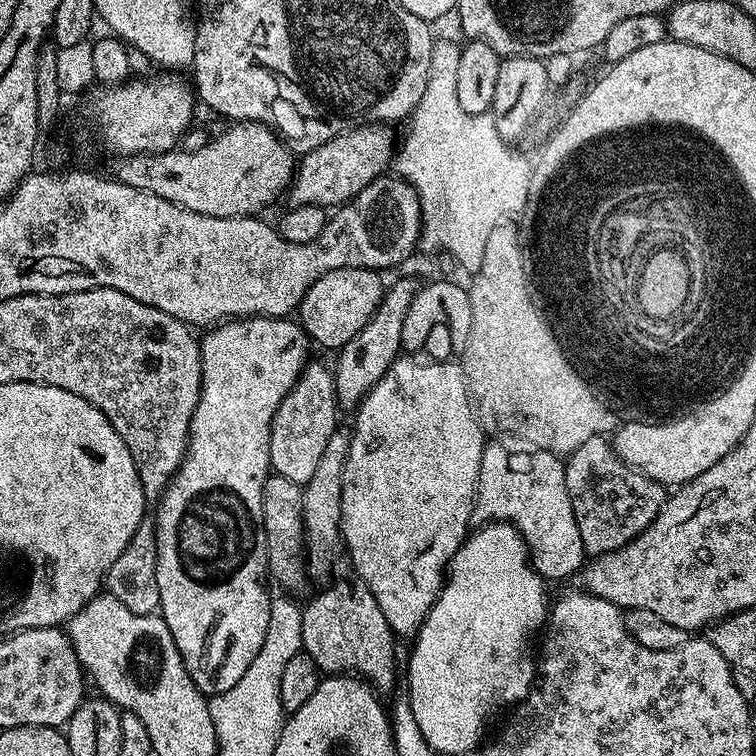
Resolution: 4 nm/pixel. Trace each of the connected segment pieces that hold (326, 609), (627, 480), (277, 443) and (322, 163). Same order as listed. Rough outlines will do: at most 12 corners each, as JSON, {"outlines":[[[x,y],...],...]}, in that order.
{"outlines":[[[359,579],[302,608],[303,652],[324,674],[396,683],[398,640]],[[604,436],[565,461],[587,555],[620,549],[659,514],[665,487]],[[309,362],[276,407],[271,471],[314,478],[336,424],[336,378]],[[355,125],[303,153],[293,207],[337,208],[389,169],[389,125]]]}

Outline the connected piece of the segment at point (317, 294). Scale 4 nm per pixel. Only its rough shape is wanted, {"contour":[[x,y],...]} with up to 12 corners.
{"contour":[[381,273],[322,274],[298,323],[313,345],[343,348],[376,312]]}

